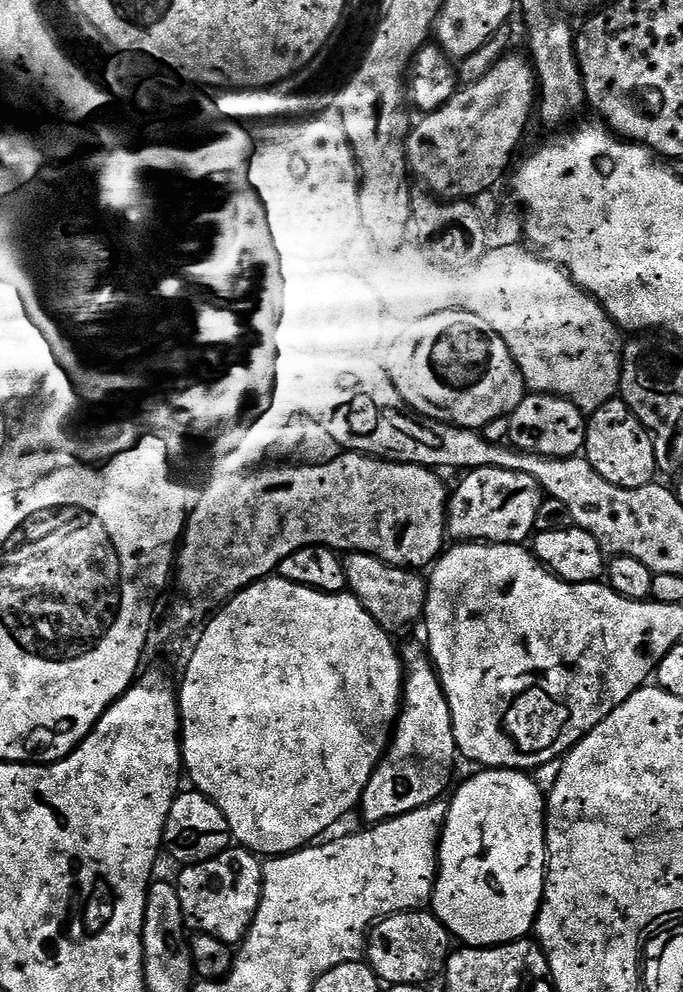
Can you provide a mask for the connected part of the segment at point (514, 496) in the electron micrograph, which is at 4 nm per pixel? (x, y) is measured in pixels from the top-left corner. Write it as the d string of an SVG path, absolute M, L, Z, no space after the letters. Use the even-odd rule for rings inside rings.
M474 468L451 493L446 532L456 542L519 544L536 532L538 506L546 499L540 483L530 474L505 468Z

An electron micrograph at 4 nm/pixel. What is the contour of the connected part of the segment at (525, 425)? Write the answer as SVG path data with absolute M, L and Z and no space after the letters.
M532 392L507 417L507 443L518 452L529 452L555 460L580 456L588 433L588 416L577 404L548 392Z

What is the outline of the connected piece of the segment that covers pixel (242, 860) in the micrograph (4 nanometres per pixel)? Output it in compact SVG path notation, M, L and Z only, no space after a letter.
M233 846L206 862L179 870L180 877L175 877L174 883L178 902L182 902L185 925L201 936L213 936L229 946L239 945L247 936L260 905L264 883L261 857L243 846Z

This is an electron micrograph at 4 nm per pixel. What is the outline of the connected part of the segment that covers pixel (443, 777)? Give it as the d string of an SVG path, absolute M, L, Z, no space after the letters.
M423 643L408 644L399 649L402 667L406 673L404 678L404 695L402 711L396 717L392 739L387 752L374 770L372 781L366 786L364 796L359 802L358 812L364 815L364 824L371 826L381 824L383 820L393 820L402 814L410 814L410 810L418 810L427 804L433 804L449 791L448 783L456 772L456 739L450 714L450 702L442 690L440 676L436 673L431 655Z

